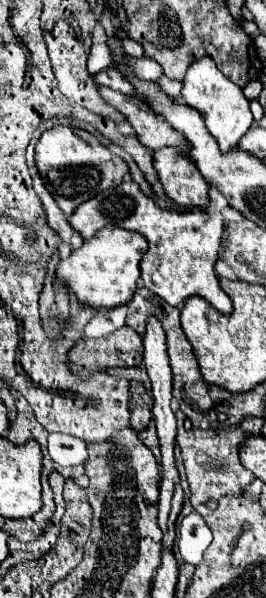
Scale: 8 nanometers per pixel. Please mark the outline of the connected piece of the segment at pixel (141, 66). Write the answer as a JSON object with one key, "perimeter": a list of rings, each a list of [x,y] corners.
{"perimeter":[[[126,56],[126,64],[134,70],[134,76],[140,80],[148,80],[148,82],[156,82],[162,76],[162,68],[156,60],[140,56],[140,58],[132,58]]]}

